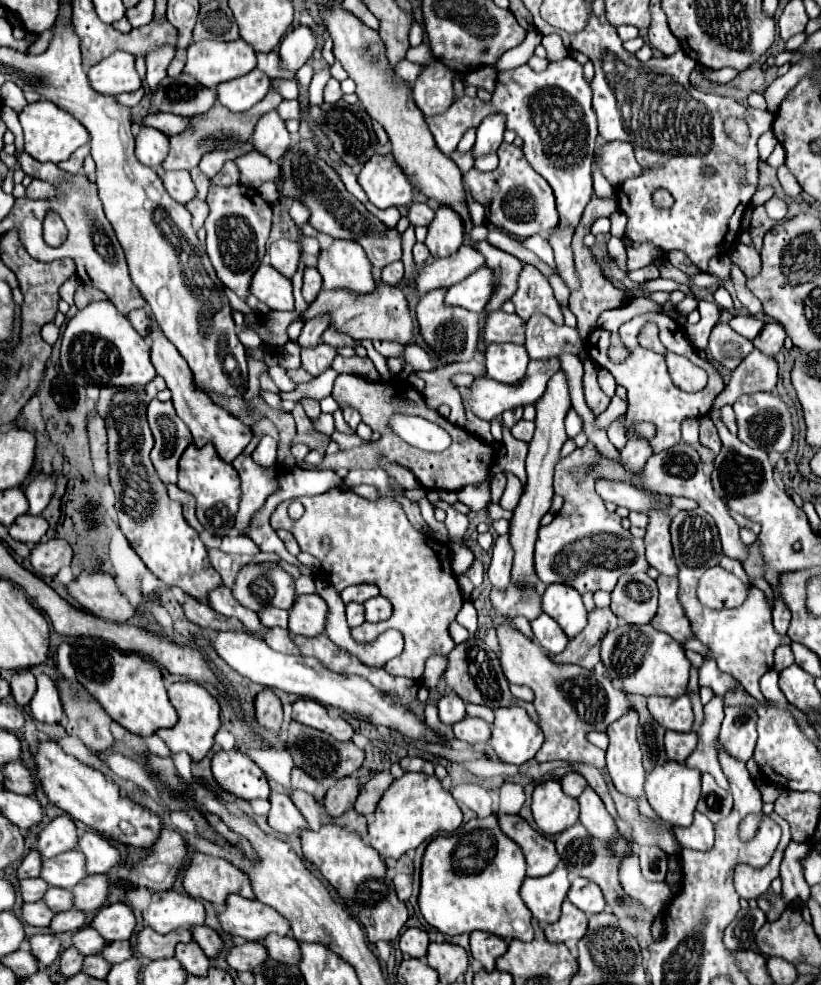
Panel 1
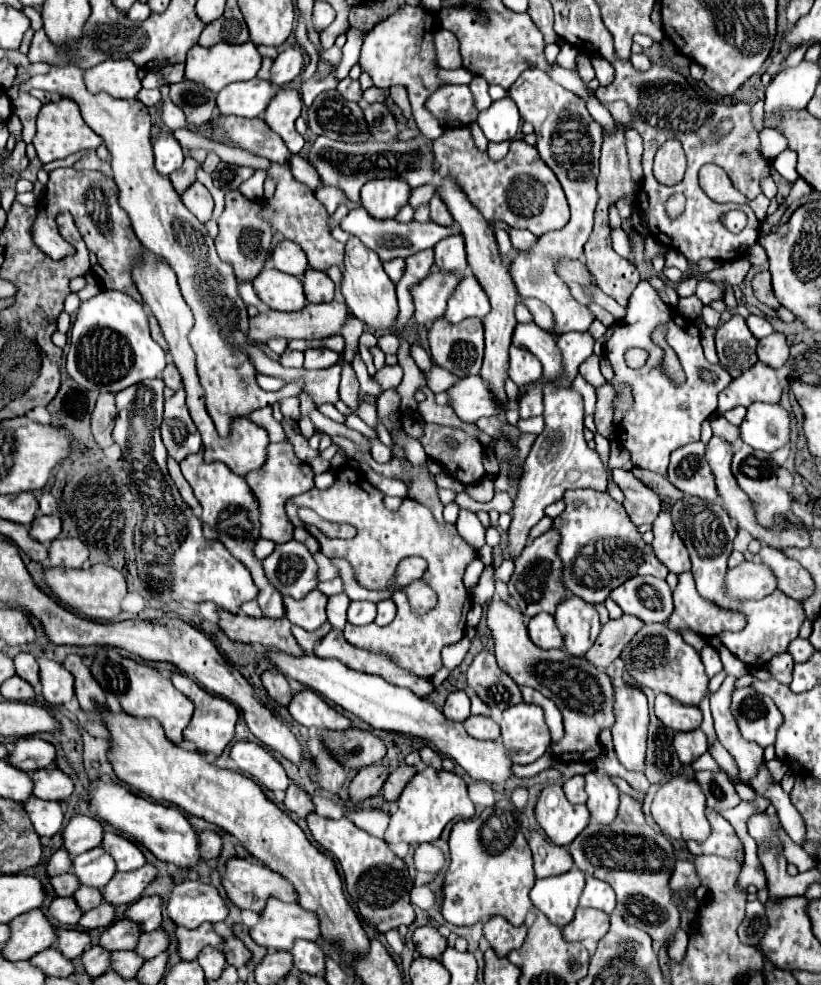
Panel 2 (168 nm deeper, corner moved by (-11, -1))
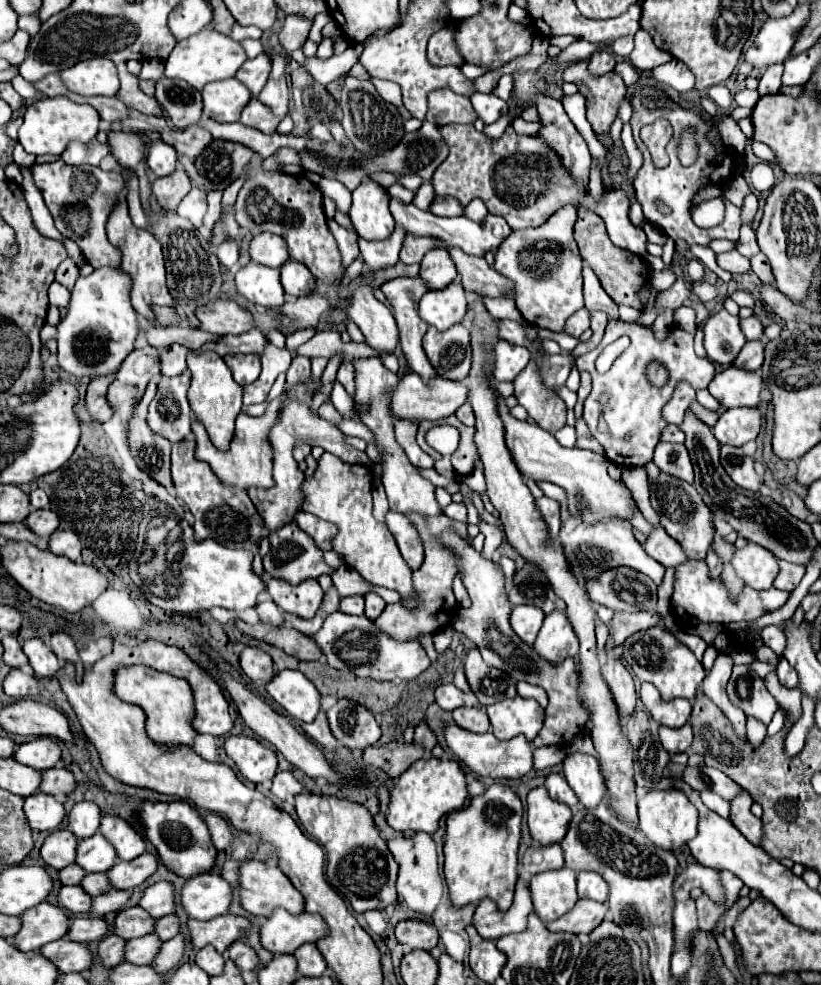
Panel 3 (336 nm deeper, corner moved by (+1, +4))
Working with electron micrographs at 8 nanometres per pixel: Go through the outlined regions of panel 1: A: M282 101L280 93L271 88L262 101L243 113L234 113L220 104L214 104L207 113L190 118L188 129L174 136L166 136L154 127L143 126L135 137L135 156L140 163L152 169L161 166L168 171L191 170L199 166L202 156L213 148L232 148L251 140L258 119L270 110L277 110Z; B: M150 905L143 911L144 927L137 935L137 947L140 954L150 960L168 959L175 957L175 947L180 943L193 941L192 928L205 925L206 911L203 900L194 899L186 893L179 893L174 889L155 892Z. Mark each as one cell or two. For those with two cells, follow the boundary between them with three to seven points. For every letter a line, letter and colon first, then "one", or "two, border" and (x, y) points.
A: two, border (169, 136), (168, 152), (161, 166)
B: two, border (144, 925), (161, 933), (170, 932), (180, 927), (191, 928)

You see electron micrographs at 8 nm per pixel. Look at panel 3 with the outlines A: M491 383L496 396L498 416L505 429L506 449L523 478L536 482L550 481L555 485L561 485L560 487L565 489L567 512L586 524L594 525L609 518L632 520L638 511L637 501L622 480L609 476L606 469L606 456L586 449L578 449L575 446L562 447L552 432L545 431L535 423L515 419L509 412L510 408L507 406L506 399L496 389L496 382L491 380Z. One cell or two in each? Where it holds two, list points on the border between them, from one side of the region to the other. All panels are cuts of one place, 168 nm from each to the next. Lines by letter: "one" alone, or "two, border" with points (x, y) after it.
A: one

